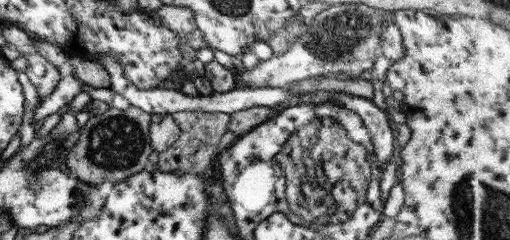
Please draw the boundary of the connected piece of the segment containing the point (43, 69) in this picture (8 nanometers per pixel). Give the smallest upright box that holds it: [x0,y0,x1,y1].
[22,52,64,99]

